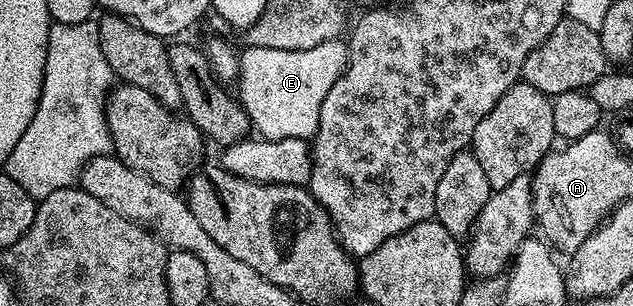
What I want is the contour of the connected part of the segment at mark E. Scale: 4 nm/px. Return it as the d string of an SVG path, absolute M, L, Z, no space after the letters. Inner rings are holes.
M342 38L300 51L247 47L239 56L237 98L260 136L310 140L321 117L321 101L325 101L325 93L333 89L346 67L347 44Z

